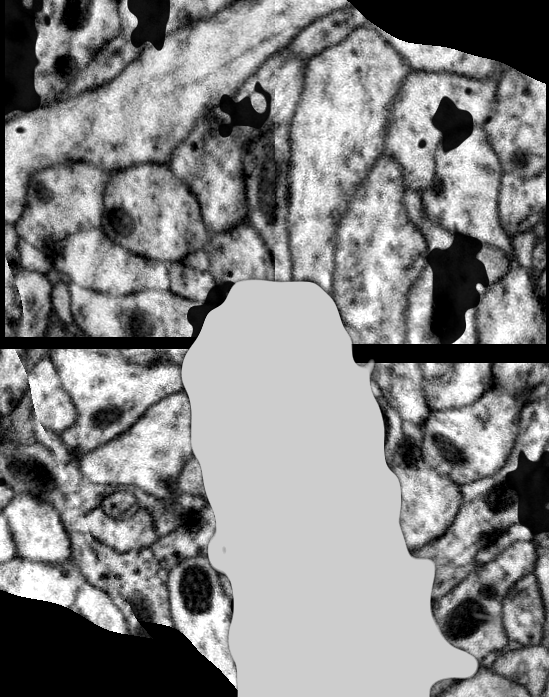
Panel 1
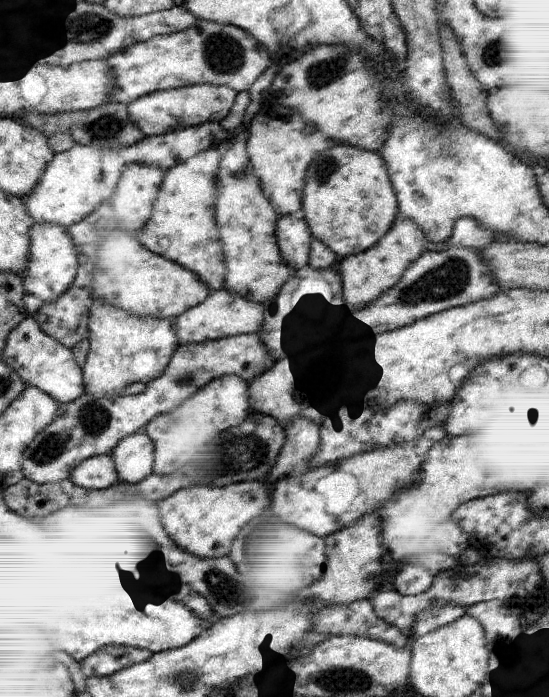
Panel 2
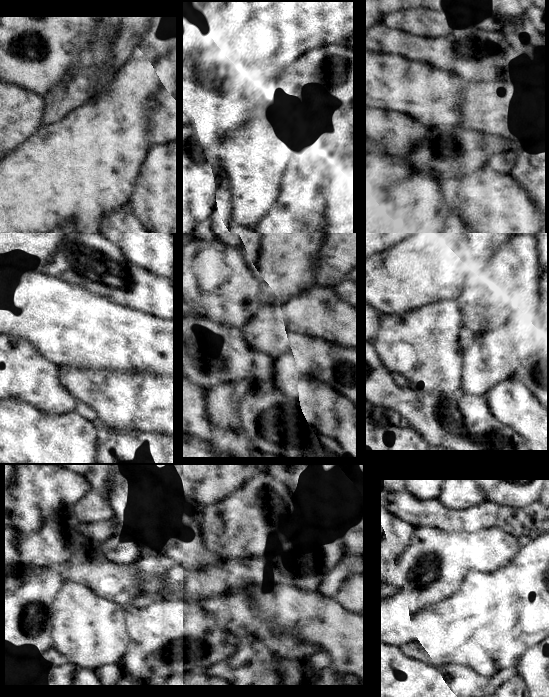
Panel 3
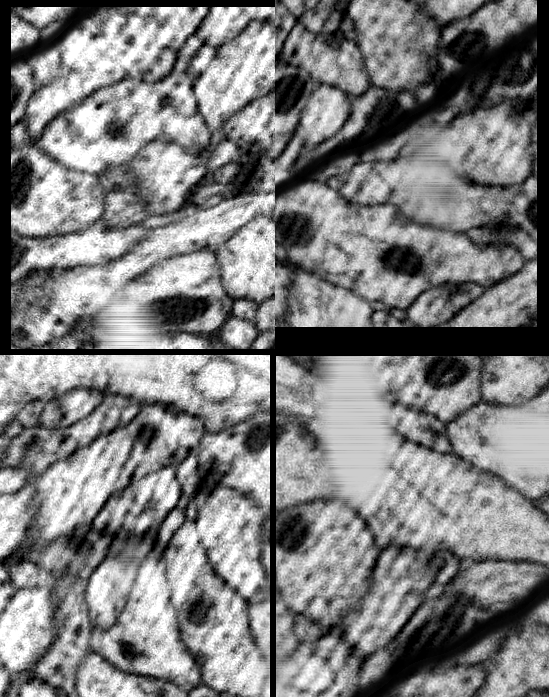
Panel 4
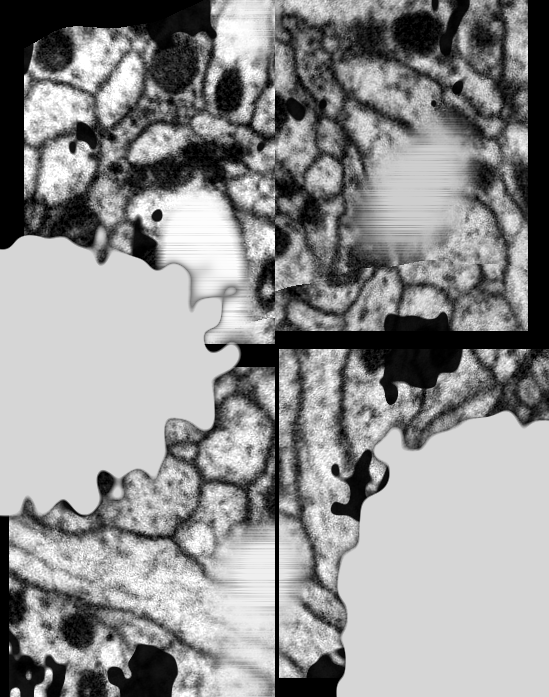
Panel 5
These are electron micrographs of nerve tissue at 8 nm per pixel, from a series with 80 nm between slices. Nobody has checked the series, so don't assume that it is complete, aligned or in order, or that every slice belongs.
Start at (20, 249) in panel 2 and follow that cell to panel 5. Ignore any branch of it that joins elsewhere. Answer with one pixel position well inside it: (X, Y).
(51, 110)

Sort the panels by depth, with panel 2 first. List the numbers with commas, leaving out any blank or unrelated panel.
2, 3, 4, 1, 5

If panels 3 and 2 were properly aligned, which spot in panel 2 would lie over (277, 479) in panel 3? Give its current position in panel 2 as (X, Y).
(253, 512)

